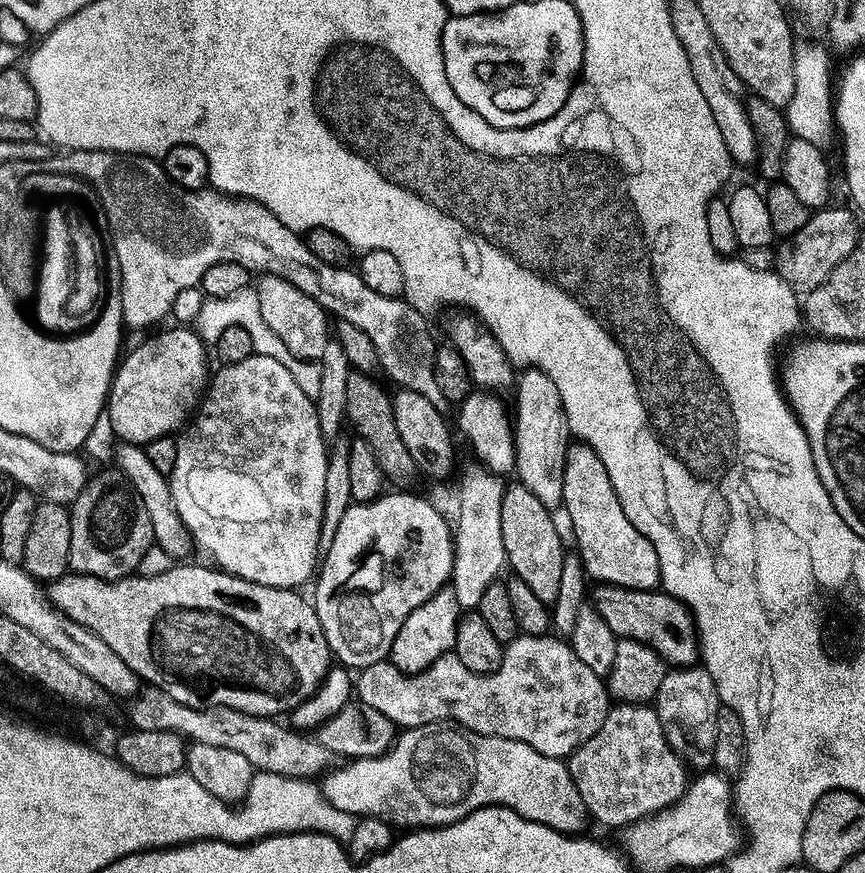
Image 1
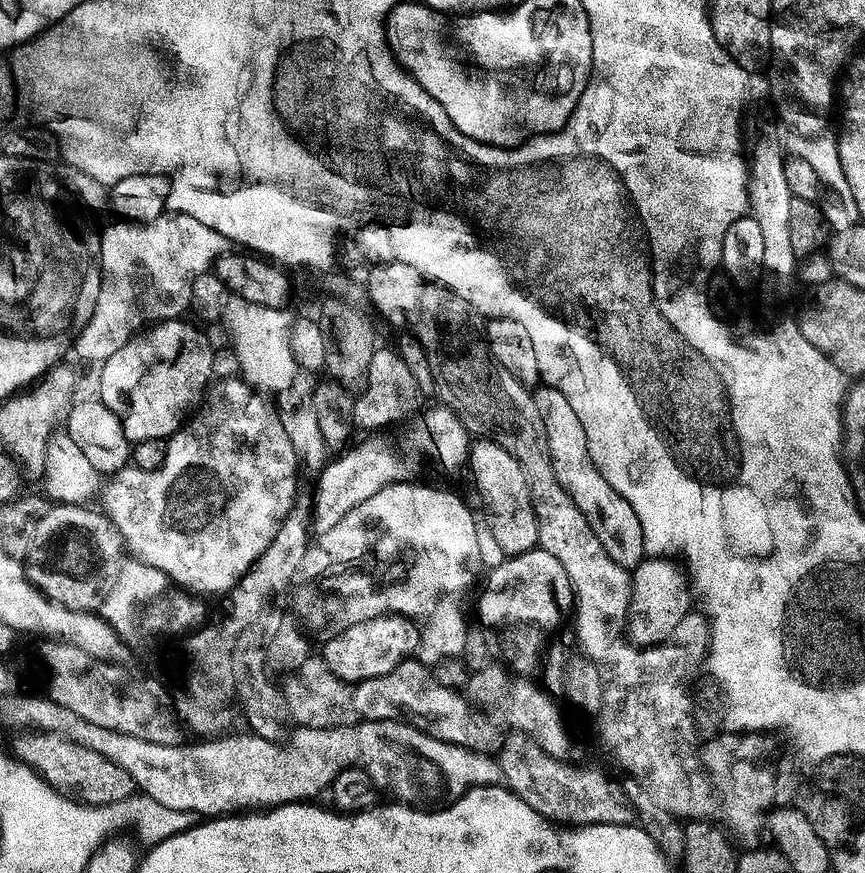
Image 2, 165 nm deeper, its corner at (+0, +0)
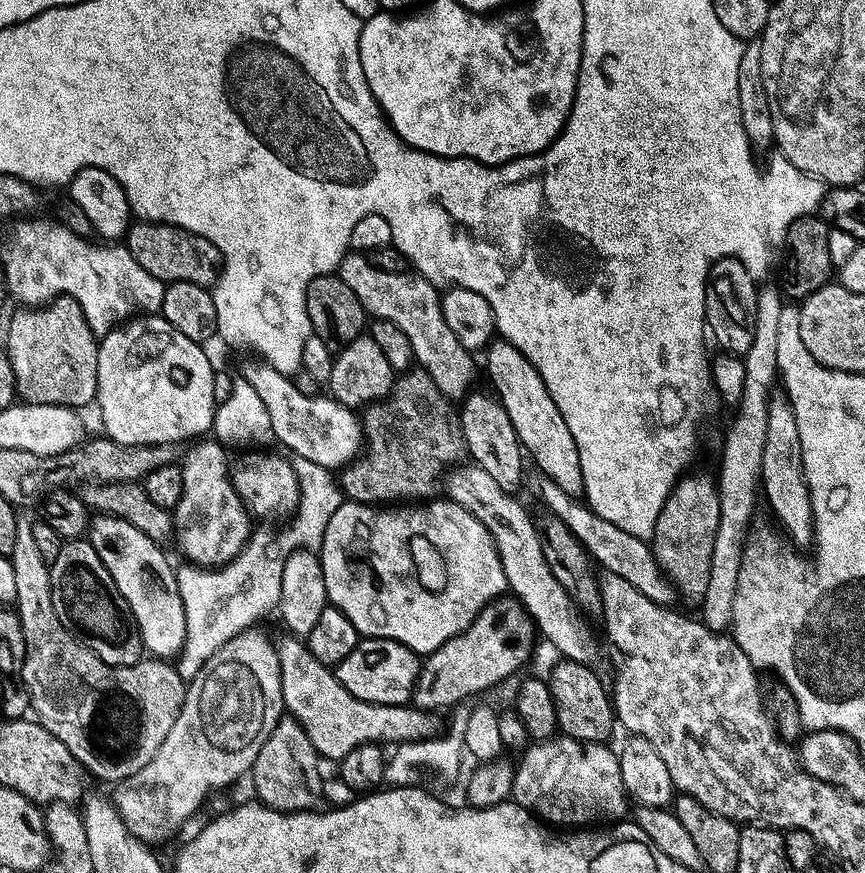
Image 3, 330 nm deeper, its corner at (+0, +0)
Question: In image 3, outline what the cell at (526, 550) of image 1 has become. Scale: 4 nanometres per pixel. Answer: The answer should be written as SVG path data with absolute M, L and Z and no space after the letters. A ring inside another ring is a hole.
M473 391L463 401L459 409L467 455L474 461L476 467L486 470L486 474L490 474L490 478L494 478L494 482L498 482L502 490L513 494L519 493L520 483L524 480L526 453L520 447L514 422L510 422L510 414L501 406L495 395L483 396L482 393L475 392Z

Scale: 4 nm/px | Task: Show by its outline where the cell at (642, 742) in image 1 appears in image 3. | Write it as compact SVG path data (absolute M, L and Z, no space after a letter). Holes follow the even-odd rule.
M567 738L541 740L533 743L519 760L511 799L533 817L549 825L596 826L599 820L620 822L629 815L620 756L603 743L580 743Z

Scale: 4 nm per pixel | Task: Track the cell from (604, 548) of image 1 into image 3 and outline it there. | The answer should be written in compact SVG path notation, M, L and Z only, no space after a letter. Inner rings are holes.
M496 342L487 349L488 376L492 379L495 395L500 404L510 414L510 422L514 422L514 430L520 439L520 447L537 464L543 475L549 476L572 497L583 497L584 475L582 474L582 458L578 454L578 444L562 418L562 410L554 398L550 398L550 390L546 390L546 382L542 374L526 358L526 354L518 351L513 344Z

